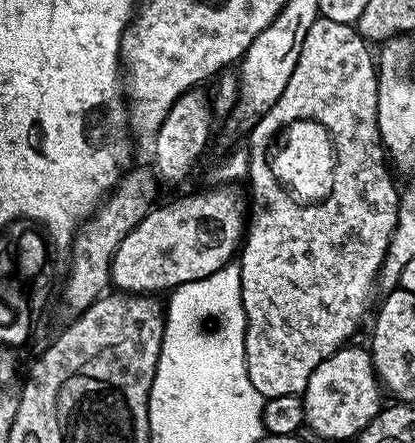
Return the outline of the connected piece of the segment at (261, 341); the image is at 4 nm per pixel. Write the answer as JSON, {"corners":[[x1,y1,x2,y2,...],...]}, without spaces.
{"corners":[[319,17,308,28,308,36,304,36,304,48,300,48,300,60,296,60,296,69,288,80,288,88,280,92,280,100,268,108,268,112,258,119,258,123,248,131,250,138,250,154,248,153,248,225,244,241,240,247,240,288,242,303,246,313,246,367,248,380,252,380,252,388,260,392,263,398,272,396,288,396,303,394,308,380,316,368,332,352,342,349,351,341,350,338,358,330,370,301,376,295,378,273,384,264,384,256,388,252,388,244,392,240,392,232,398,223,399,187,394,187,390,179,391,167,388,155,382,144,378,127,378,72,376,58,365,38,354,26,336,24,336,20]]}

